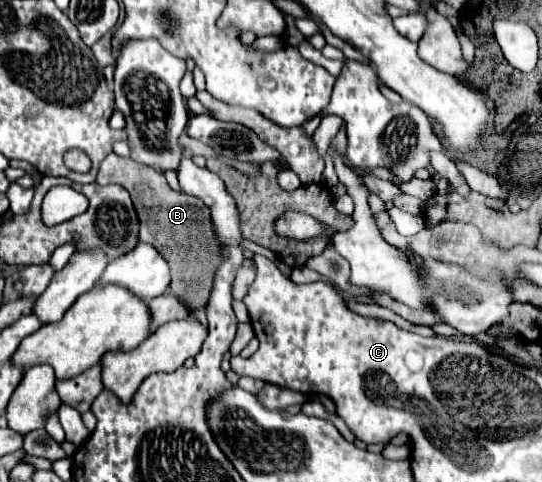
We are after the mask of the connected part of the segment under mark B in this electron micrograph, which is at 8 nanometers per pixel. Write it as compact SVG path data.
M110 153L102 163L96 177L98 183L118 183L128 189L138 221L140 221L140 241L154 245L170 265L172 285L168 293L180 295L192 307L192 315L206 325L204 305L212 289L214 273L220 265L220 247L214 237L208 207L186 193L176 193L166 183L166 177L146 165L134 163L128 157L118 157Z

